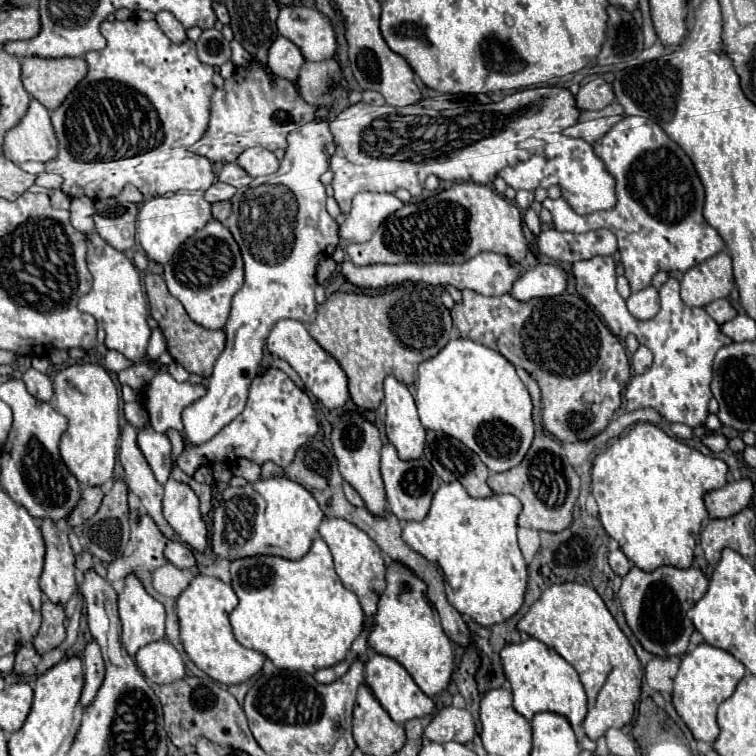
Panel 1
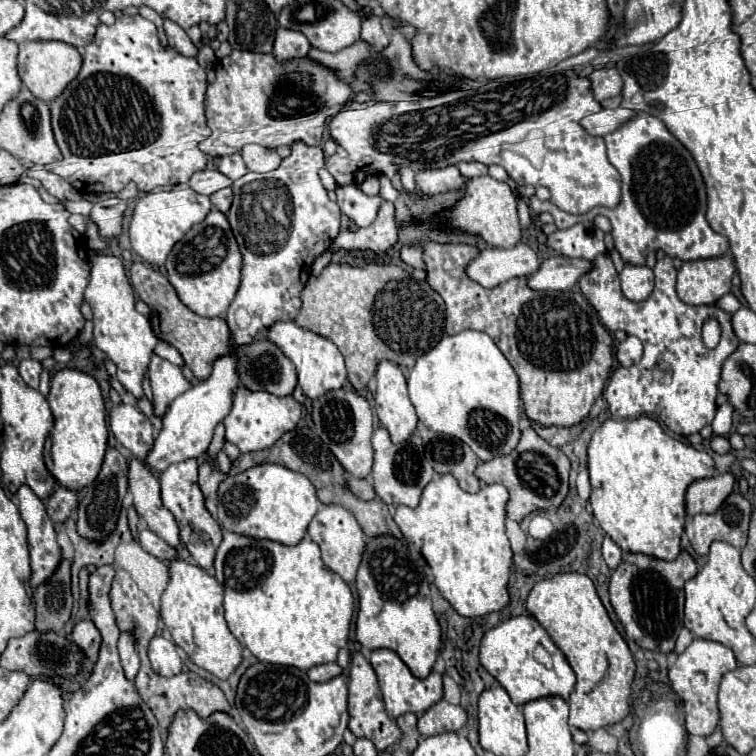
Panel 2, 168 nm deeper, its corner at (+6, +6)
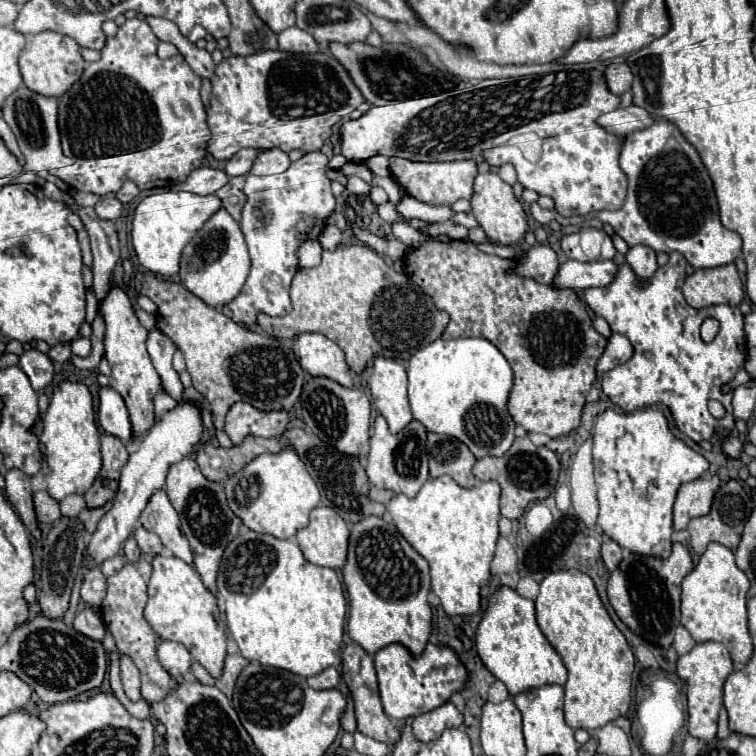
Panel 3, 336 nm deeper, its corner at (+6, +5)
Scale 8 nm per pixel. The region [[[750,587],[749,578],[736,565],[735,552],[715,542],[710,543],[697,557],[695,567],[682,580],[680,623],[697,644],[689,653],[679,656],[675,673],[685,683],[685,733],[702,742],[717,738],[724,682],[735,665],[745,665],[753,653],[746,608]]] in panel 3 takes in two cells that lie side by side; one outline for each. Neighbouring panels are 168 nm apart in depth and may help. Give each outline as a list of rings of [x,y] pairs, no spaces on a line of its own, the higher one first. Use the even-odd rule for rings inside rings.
[[[710,543],[695,561],[695,567],[681,584],[680,623],[697,643],[722,643],[736,666],[748,663],[753,653],[752,636],[748,630],[747,594],[749,578],[736,565],[735,552],[720,543]]]
[[[715,641],[697,643],[696,646],[679,656],[675,673],[685,683],[684,699],[687,704],[687,723],[685,733],[702,742],[717,738],[718,717],[723,705],[723,688],[726,678],[735,669],[728,649]]]

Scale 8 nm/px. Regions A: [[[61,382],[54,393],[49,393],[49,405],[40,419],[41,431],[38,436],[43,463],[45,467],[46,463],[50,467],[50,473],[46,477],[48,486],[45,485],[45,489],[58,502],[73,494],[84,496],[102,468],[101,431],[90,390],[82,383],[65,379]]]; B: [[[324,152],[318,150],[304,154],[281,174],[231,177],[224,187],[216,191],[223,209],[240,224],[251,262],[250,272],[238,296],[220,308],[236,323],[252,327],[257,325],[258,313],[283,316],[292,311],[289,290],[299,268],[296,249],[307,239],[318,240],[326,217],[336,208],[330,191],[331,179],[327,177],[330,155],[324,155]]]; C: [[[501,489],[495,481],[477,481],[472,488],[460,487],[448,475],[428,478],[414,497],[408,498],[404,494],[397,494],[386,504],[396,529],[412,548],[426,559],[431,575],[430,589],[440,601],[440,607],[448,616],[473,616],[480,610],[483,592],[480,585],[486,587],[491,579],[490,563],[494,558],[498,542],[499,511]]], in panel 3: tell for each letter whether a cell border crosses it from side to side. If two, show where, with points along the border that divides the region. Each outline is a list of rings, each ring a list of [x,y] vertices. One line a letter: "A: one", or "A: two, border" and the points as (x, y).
A: one
B: two, border (247, 175), (242, 188), (246, 201), (242, 207), (239, 221)
C: one

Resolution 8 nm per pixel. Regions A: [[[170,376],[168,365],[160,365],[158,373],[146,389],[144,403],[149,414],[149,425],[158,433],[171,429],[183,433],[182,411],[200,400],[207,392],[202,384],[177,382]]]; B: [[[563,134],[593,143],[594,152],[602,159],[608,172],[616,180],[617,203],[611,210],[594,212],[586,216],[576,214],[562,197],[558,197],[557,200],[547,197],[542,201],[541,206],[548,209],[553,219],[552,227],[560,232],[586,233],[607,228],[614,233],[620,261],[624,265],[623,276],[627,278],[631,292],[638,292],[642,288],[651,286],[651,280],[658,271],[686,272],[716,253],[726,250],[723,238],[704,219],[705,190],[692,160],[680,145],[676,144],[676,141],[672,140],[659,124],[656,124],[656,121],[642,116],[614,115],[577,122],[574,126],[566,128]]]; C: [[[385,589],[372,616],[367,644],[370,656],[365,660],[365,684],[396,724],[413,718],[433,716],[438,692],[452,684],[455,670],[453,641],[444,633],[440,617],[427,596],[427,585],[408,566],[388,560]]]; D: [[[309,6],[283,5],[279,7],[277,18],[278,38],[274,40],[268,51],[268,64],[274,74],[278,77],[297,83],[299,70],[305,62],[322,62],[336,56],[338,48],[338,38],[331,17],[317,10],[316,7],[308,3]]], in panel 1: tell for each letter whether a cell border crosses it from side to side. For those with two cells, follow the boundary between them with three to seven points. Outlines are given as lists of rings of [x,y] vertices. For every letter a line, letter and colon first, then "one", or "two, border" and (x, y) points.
A: one
B: two, border (623, 115), (607, 132), (592, 142)
C: two, border (372, 653), (376, 652), (393, 657), (425, 693), (436, 698)
D: two, border (279, 35), (287, 37), (307, 60)

